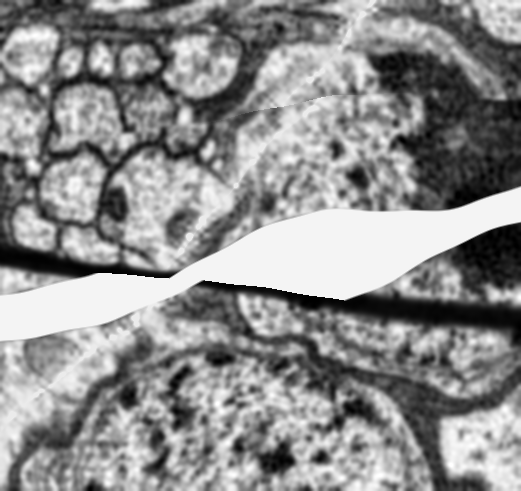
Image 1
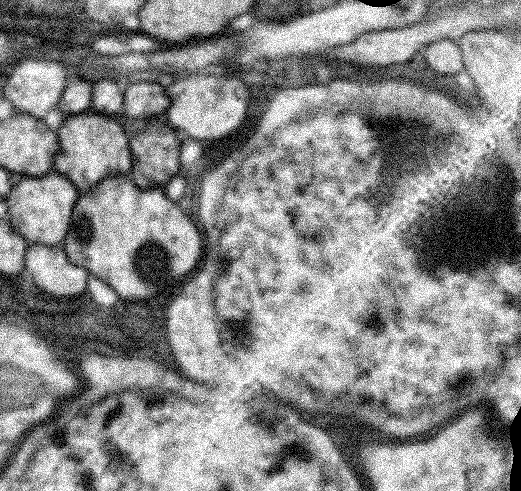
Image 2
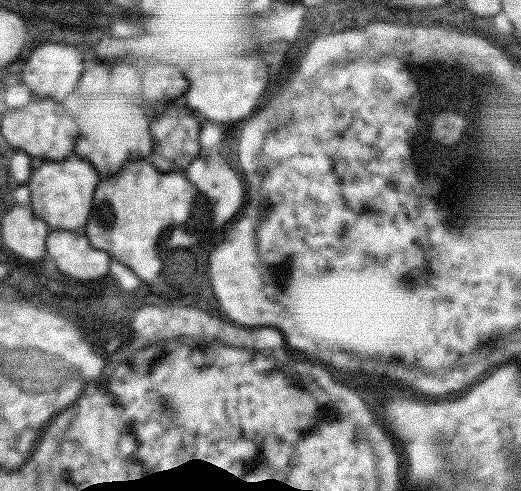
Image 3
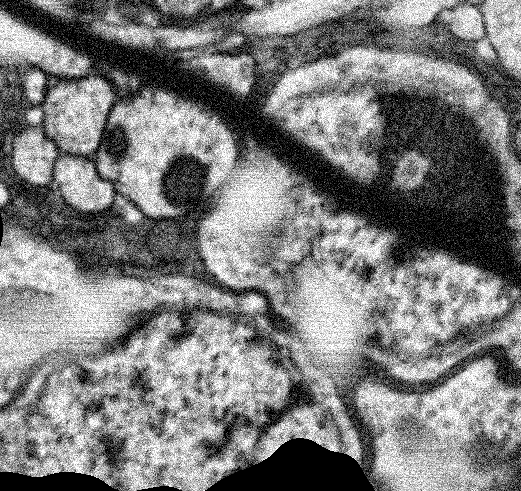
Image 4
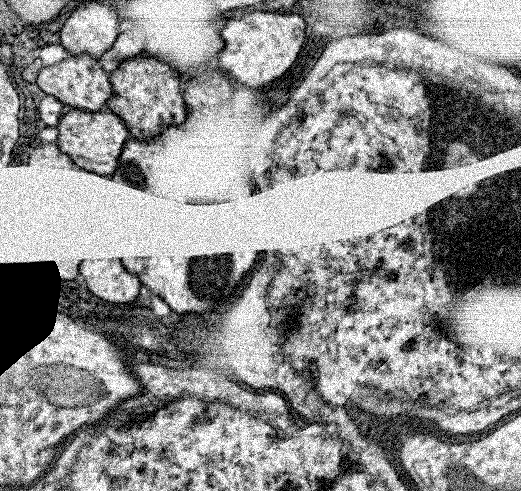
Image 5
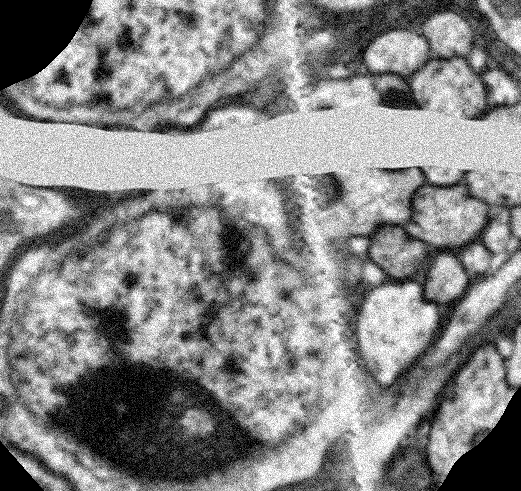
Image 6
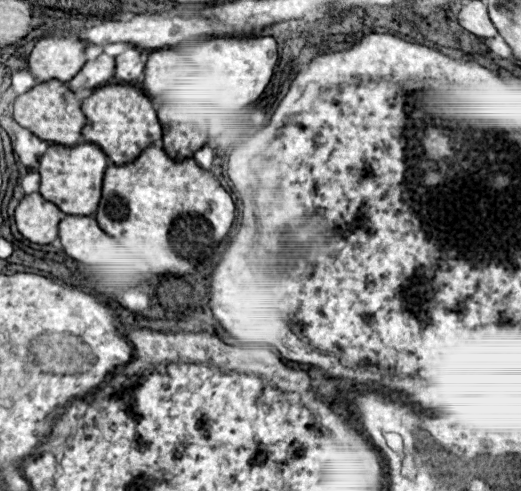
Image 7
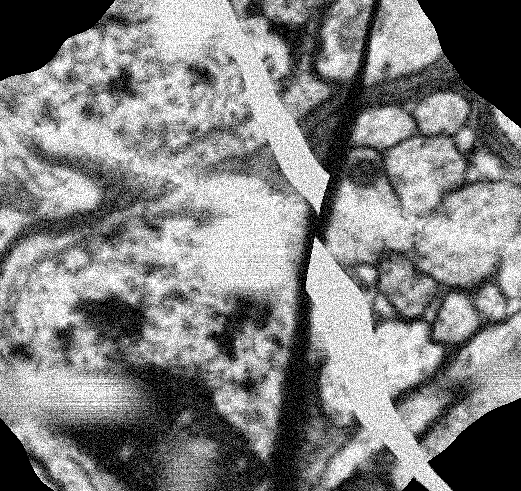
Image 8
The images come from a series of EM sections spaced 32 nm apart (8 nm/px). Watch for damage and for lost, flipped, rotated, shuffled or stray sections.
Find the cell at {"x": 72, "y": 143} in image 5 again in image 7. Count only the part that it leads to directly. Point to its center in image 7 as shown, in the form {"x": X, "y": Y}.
{"x": 71, "y": 176}

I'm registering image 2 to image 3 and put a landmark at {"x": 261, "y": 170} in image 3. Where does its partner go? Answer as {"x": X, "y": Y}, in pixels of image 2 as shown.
{"x": 221, "y": 225}

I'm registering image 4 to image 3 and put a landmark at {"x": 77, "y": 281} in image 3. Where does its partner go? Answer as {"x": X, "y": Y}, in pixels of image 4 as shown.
{"x": 79, "y": 212}

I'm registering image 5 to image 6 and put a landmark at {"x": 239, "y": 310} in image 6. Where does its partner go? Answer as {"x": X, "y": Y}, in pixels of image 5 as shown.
{"x": 339, "y": 257}

